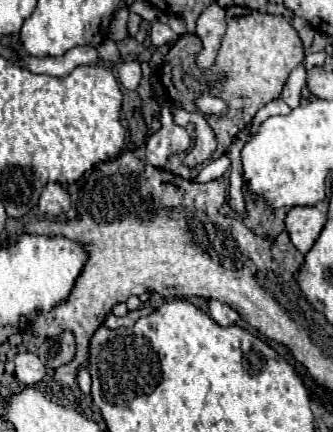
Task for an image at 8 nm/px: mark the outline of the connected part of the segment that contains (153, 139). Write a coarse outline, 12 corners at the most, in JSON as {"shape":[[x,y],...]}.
{"shape":[[175,103],[159,111],[161,127],[147,141],[145,161],[165,167],[171,155],[191,145],[175,125]]}

